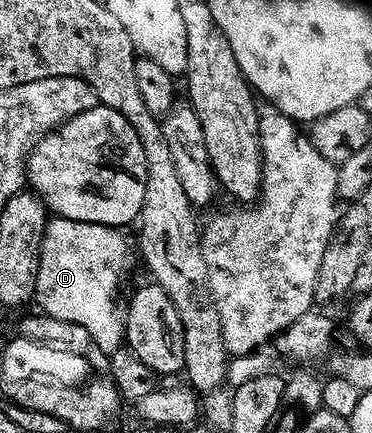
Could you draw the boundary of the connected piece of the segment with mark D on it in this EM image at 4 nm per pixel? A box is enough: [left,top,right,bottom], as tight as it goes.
[33,215,132,354]

